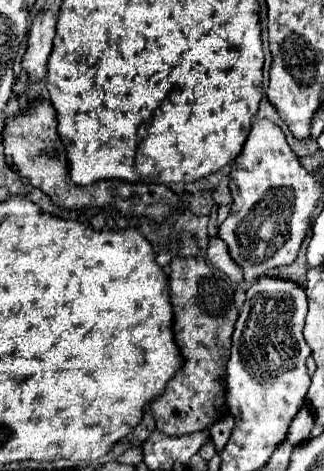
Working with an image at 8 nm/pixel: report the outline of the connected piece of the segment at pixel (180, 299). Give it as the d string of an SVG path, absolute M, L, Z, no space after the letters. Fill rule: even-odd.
M202 256L172 262L170 286L174 304L174 338L182 350L184 366L168 382L164 394L150 404L150 408L160 432L168 436L182 436L208 430L230 412L226 406L226 362L238 308L234 306L234 284L230 278L210 268Z

